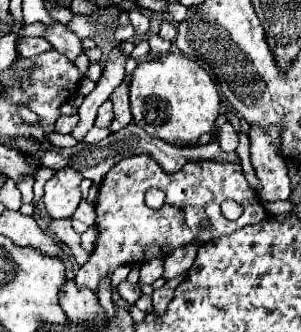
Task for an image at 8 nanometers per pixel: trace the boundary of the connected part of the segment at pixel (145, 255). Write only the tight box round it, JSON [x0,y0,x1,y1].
[75,156,267,294]

